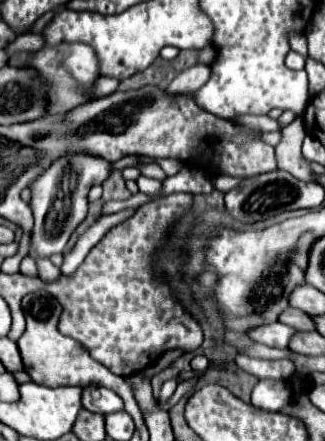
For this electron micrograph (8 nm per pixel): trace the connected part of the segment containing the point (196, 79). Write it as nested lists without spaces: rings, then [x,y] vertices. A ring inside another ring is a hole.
[[[194,65],[186,71],[182,71],[170,85],[168,85],[168,93],[192,93],[198,91],[210,75],[210,67],[208,65]]]

